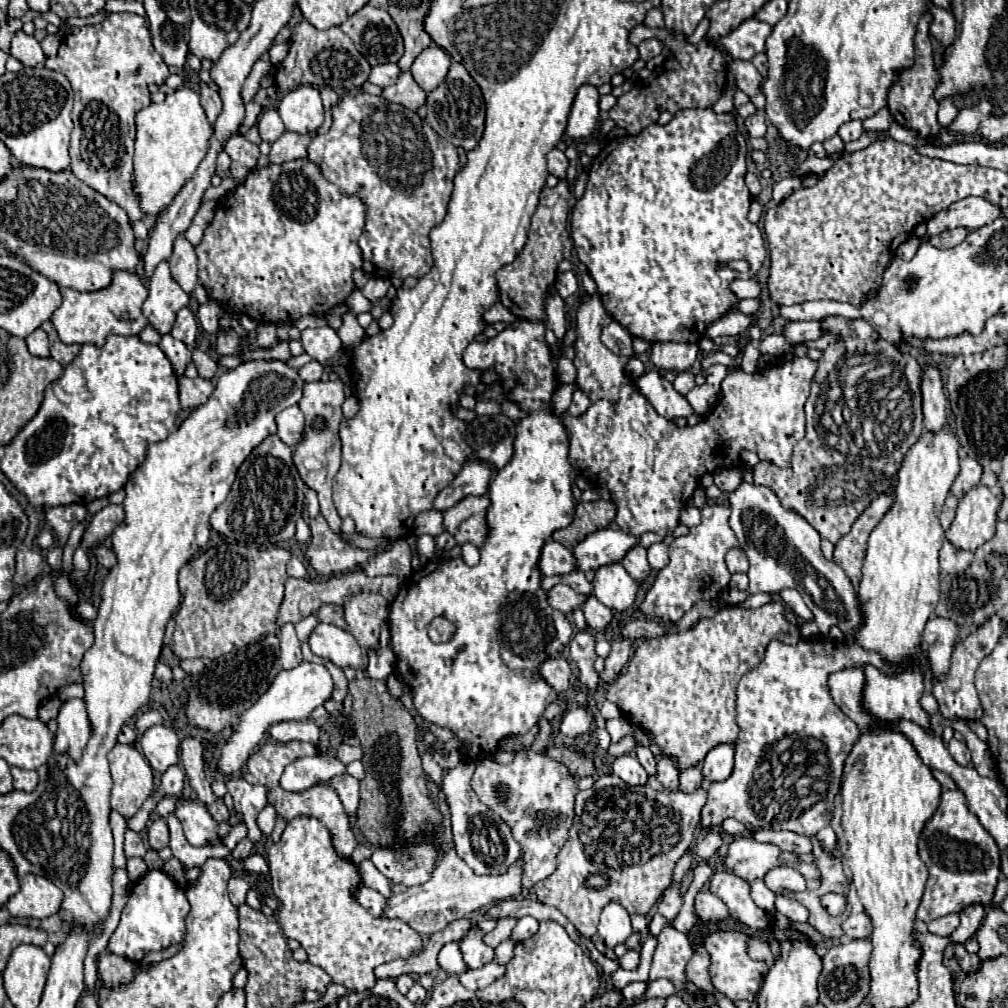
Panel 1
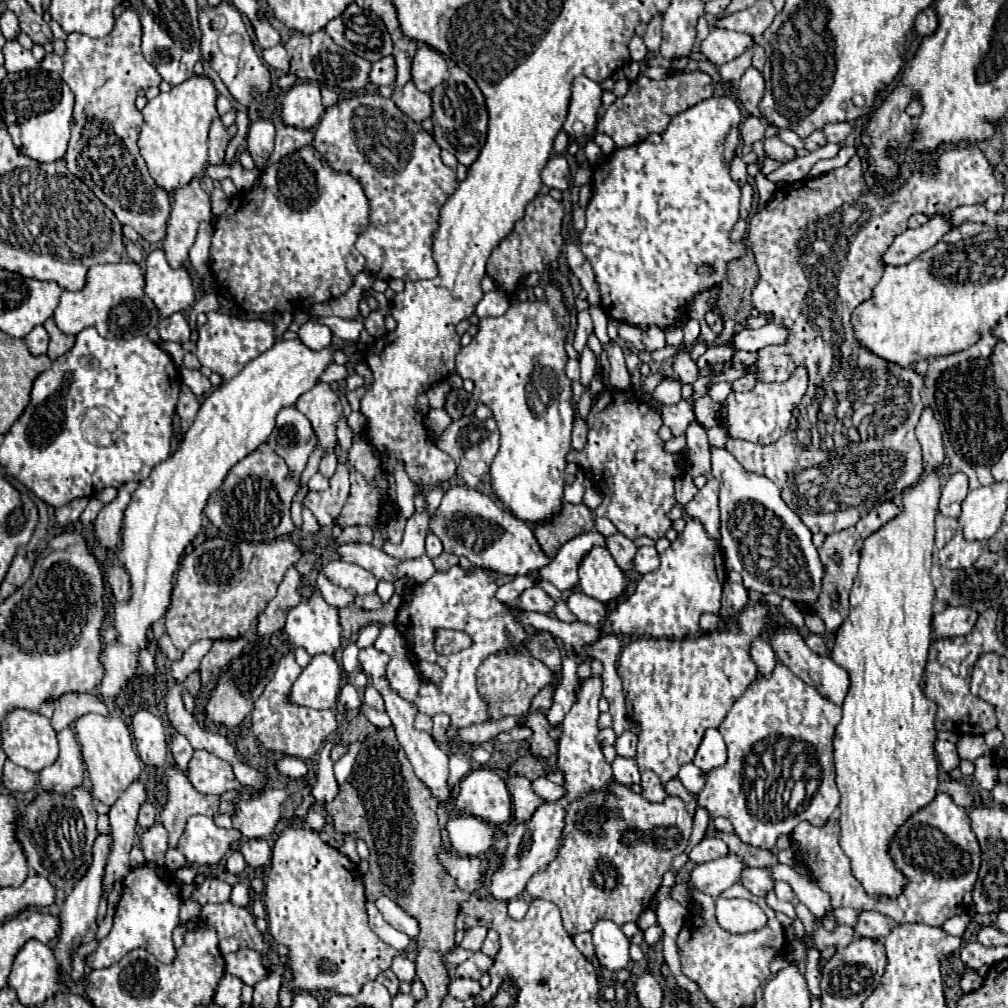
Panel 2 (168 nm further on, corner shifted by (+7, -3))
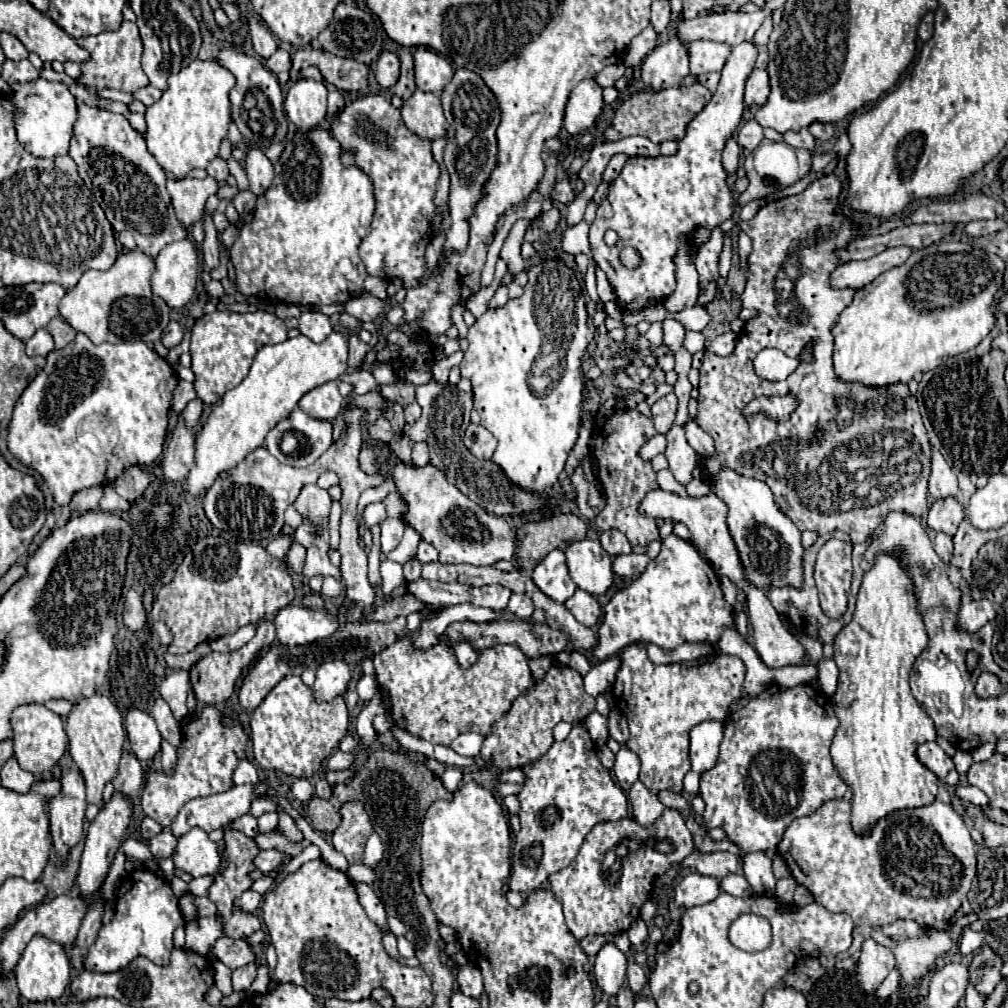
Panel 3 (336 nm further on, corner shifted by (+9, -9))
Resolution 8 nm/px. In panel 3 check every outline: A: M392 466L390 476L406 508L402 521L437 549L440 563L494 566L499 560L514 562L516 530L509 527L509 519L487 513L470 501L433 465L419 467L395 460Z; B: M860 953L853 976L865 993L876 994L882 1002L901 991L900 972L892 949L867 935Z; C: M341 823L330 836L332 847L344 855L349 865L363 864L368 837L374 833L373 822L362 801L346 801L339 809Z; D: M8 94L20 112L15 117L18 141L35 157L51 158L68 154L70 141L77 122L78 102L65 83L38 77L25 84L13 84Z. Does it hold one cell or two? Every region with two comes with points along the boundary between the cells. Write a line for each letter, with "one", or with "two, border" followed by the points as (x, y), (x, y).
A: one
B: two, border (895, 968), (882, 980), (876, 989), (876, 993)
C: one
D: one

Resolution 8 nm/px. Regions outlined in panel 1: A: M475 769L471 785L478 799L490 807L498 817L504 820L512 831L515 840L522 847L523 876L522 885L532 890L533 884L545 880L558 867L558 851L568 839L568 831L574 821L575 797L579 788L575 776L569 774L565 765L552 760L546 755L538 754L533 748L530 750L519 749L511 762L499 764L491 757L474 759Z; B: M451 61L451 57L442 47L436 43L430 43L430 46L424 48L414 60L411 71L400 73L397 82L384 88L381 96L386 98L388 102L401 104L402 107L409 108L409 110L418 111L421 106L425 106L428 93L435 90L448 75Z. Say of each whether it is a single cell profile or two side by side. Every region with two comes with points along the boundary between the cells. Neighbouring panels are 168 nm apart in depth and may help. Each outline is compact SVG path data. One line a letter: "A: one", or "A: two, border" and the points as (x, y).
A: one
B: two, border (411, 71), (413, 79), (427, 93)

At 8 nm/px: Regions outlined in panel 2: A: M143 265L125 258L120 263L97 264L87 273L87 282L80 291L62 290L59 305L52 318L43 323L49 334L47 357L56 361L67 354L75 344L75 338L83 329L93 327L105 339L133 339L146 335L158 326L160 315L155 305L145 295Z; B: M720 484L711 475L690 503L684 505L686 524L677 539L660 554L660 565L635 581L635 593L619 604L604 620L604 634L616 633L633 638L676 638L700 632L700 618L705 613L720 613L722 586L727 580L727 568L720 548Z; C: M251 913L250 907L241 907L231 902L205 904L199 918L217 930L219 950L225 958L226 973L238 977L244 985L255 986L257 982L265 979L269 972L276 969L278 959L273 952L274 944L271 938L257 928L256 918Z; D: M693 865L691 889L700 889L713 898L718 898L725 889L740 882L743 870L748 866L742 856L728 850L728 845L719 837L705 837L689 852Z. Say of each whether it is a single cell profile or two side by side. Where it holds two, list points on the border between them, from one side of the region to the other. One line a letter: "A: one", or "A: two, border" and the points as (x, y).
A: two, border (52, 317), (55, 325), (62, 332), (74, 338)
B: two, border (685, 516), (689, 515), (696, 518), (708, 534), (718, 539)
C: two, border (224, 956), (228, 952), (242, 948), (251, 949), (259, 956), (259, 961), (268, 972)
D: two, border (728, 850), (722, 856), (693, 865)

